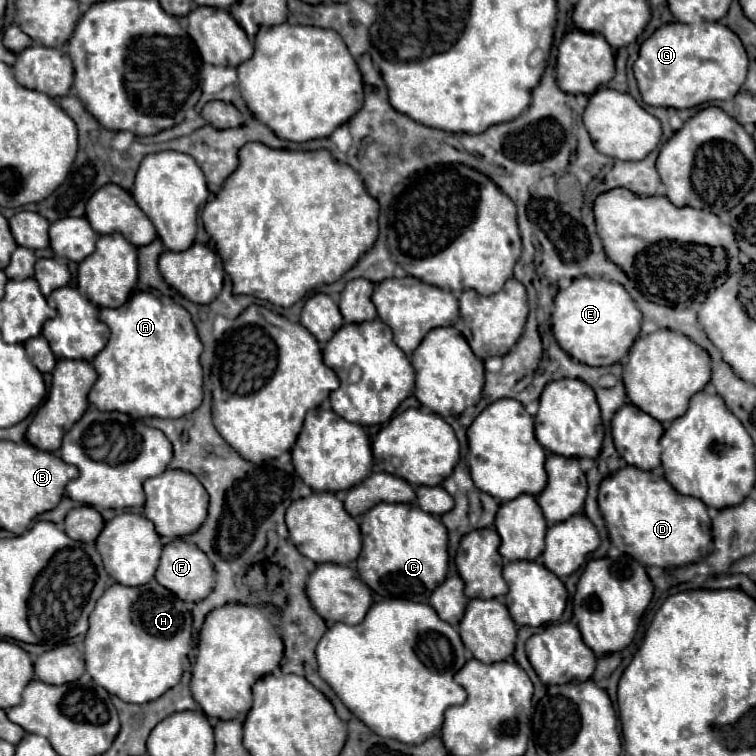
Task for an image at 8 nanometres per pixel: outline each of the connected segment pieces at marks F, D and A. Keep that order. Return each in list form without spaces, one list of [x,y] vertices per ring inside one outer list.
[[[175,539],[163,547],[155,579],[159,585],[167,587],[177,597],[181,597],[181,601],[193,601],[195,603],[195,601],[205,599],[211,593],[213,565],[209,565],[209,559],[205,557],[205,553],[201,553],[201,549],[197,549],[197,545],[183,541],[183,539]]]
[[[627,465],[601,481],[599,509],[611,543],[645,567],[681,567],[707,557],[711,549],[711,519],[695,497],[679,495],[665,477]]]
[[[133,289],[125,305],[111,309],[103,307],[99,319],[111,329],[109,341],[93,359],[97,371],[97,383],[89,391],[89,403],[101,411],[119,411],[135,419],[161,417],[161,419],[179,419],[195,411],[203,401],[203,369],[199,355],[203,351],[197,329],[191,321],[191,315],[177,305],[171,297],[161,295],[155,289]]]

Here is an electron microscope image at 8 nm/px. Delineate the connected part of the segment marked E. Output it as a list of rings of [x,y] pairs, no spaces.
[[[577,277],[567,289],[559,289],[551,323],[553,335],[565,353],[585,365],[601,367],[613,365],[629,353],[639,335],[641,317],[639,307],[623,285],[601,277]]]

